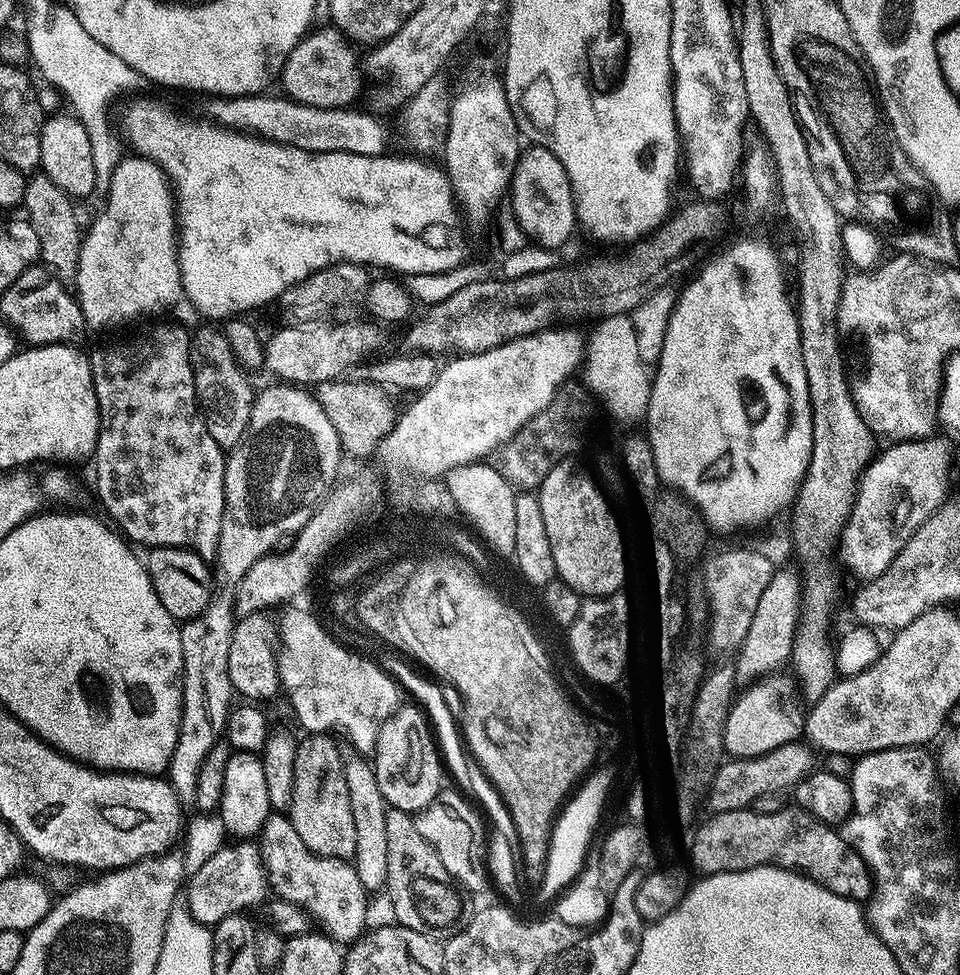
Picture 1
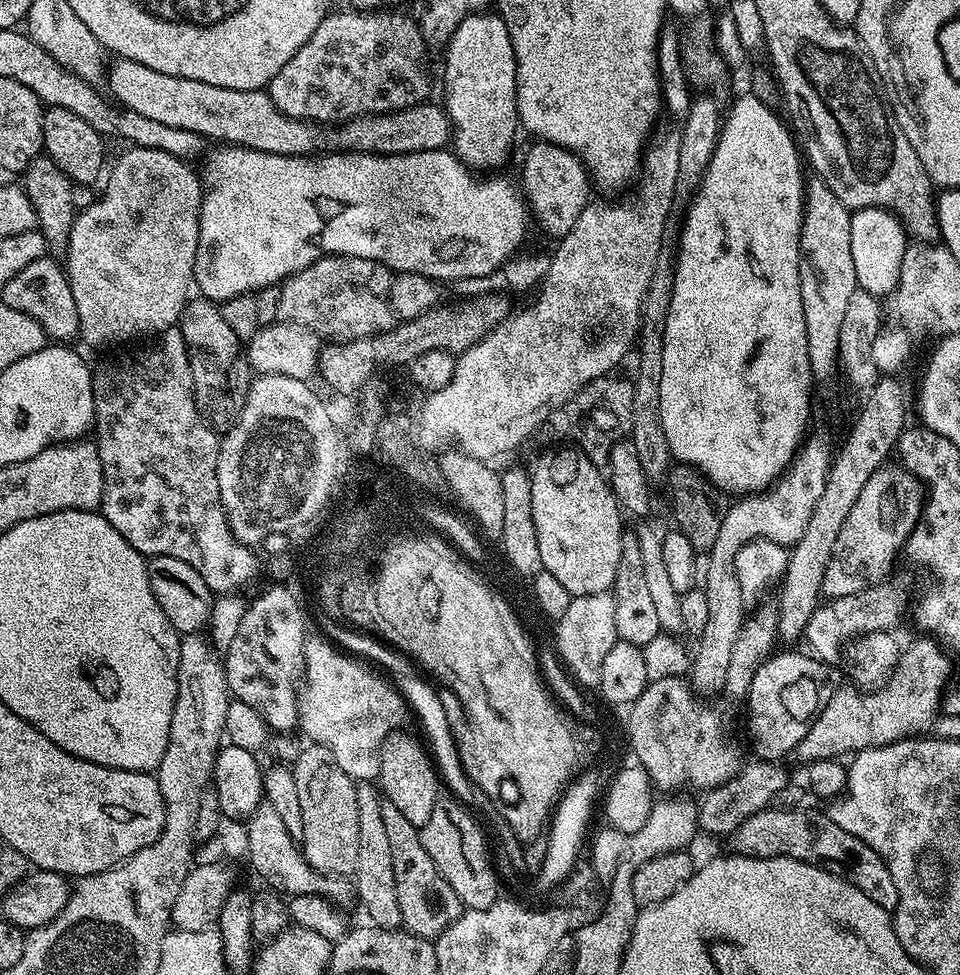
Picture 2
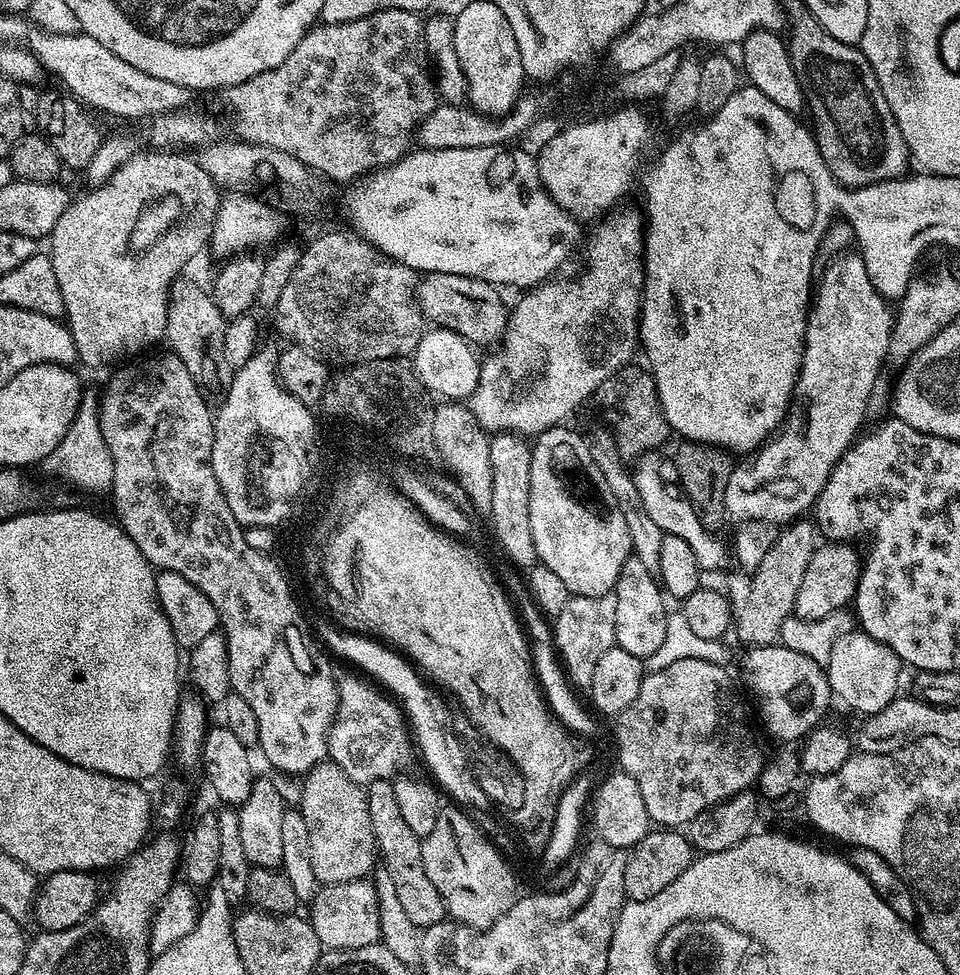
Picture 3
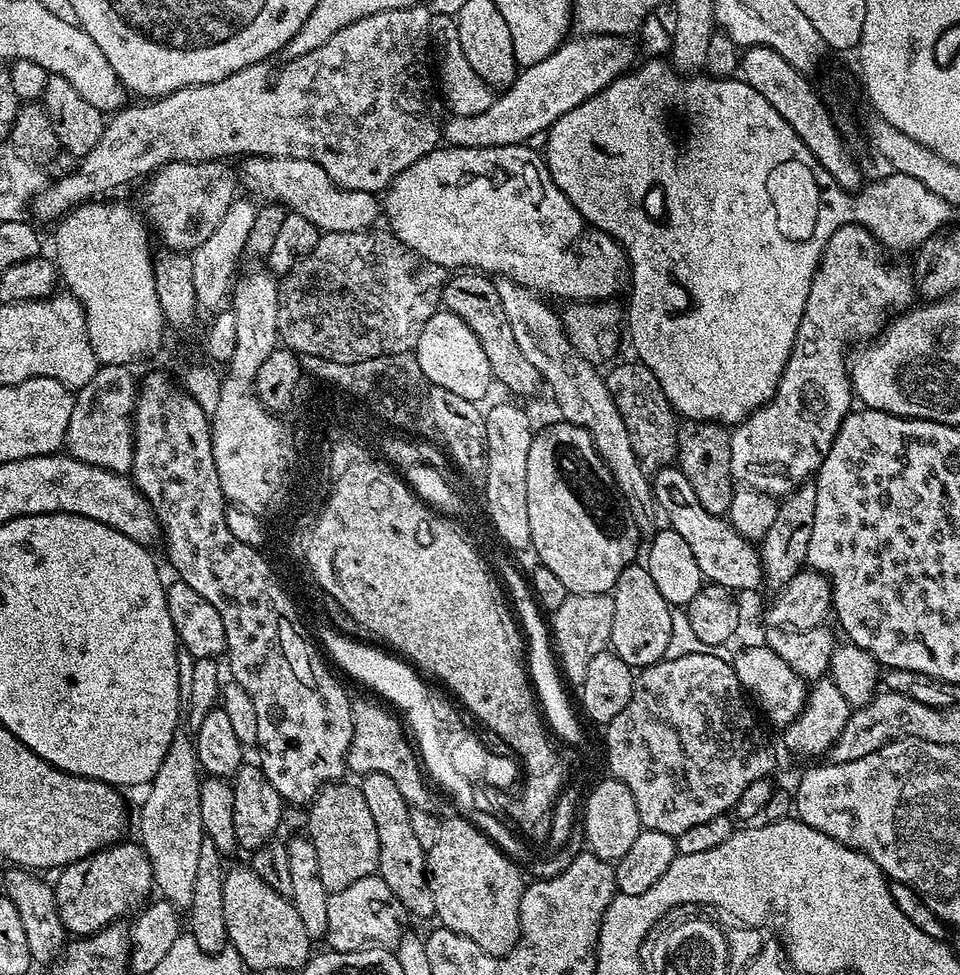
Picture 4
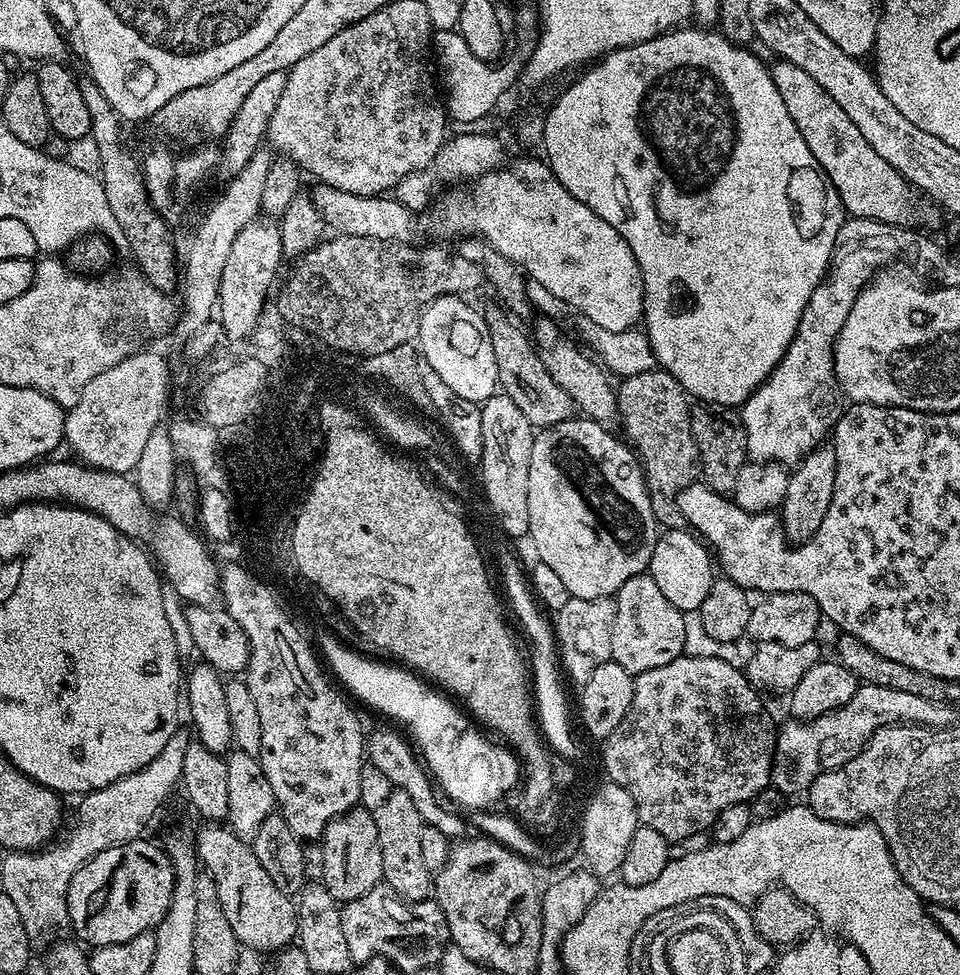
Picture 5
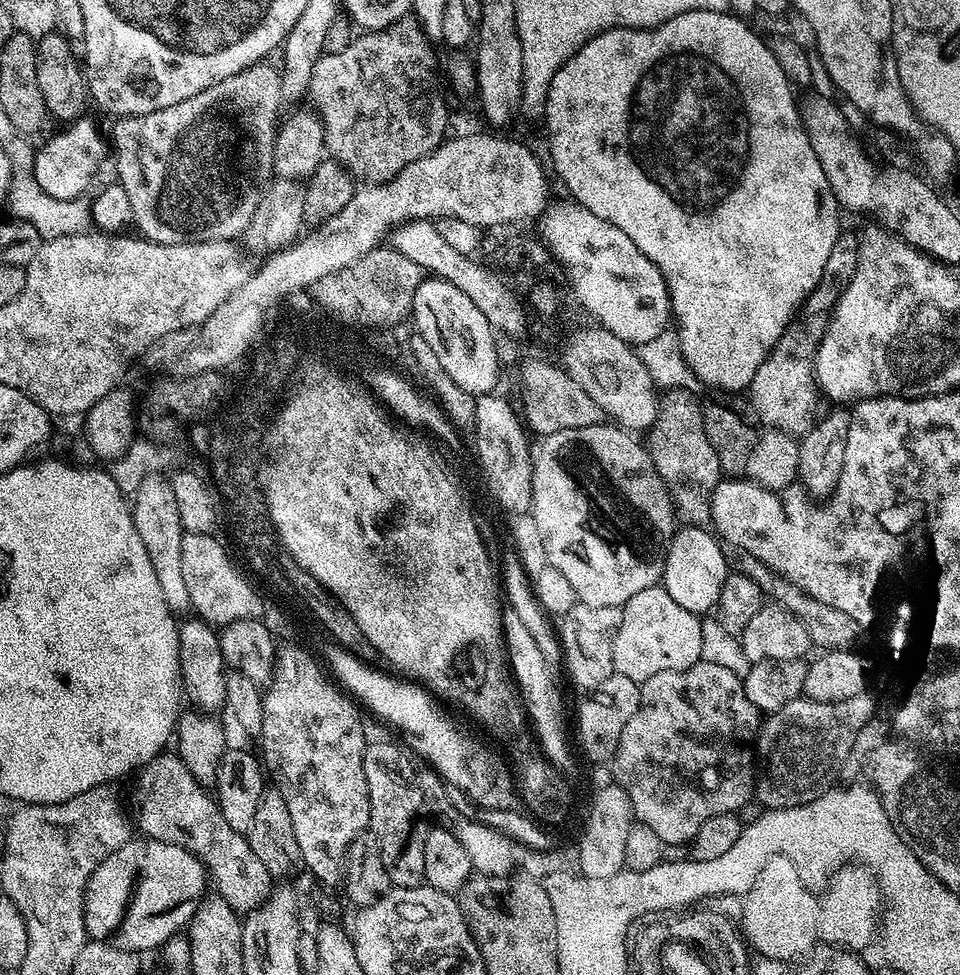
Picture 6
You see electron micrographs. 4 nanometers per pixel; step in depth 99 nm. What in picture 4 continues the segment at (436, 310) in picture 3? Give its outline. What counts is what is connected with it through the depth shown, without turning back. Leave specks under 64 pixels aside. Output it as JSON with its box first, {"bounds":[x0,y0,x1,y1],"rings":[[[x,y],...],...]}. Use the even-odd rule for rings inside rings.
{"bounds":[441,272,542,396],"rings":[[[480,272],[457,273],[449,277],[441,288],[441,305],[445,311],[462,318],[473,330],[486,353],[493,379],[498,384],[501,383],[520,396],[532,396],[542,388],[540,371],[533,366],[530,358],[526,358],[526,354],[522,354],[521,347],[514,340],[512,326],[506,317],[493,279]]]}

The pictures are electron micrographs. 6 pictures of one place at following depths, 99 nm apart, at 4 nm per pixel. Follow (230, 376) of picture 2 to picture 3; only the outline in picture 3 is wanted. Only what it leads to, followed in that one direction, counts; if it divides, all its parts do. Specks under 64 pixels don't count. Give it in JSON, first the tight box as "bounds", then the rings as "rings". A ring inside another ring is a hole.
{"bounds":[165,277,226,384],"rings":[[[179,277],[168,294],[165,341],[169,349],[181,358],[190,374],[206,384],[216,370],[213,360],[207,354],[206,342],[215,337],[217,339],[223,333],[226,320],[212,300],[211,293],[205,287],[202,289],[194,281],[185,278]]]}

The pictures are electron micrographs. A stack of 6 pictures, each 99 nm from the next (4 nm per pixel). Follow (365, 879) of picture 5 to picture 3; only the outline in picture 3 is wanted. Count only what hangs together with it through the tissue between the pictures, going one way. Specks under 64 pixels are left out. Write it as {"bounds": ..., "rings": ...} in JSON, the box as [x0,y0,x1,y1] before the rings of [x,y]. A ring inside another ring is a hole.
{"bounds":[304,762,378,885],"rings":[[[331,762],[313,767],[316,774],[310,778],[310,800],[306,800],[304,820],[310,834],[310,856],[313,859],[314,878],[317,885],[341,884],[351,880],[363,880],[378,862],[374,830],[370,826],[370,806],[366,806],[367,791]]]}

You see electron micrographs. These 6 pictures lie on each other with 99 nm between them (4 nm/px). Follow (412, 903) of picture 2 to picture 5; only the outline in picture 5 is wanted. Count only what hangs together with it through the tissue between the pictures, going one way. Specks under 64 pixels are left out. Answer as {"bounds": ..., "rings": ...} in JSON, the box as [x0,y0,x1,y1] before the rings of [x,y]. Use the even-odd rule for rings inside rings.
{"bounds":[360,766,434,902],"rings":[[[370,766],[361,767],[360,770],[360,804],[374,818],[374,826],[378,826],[378,846],[382,850],[382,870],[384,871],[383,883],[396,891],[397,896],[405,902],[415,902],[429,899],[434,892],[434,876],[422,859],[422,830],[425,819],[421,816],[414,798],[402,788],[387,786],[378,770]]]}

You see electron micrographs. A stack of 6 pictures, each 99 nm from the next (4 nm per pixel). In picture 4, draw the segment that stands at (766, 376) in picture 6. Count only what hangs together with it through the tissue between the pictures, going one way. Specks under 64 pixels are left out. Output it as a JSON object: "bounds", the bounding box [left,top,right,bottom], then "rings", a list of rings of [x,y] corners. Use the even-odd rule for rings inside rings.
{"bounds":[731,224,908,498],"rings":[[[844,224],[836,228],[826,242],[824,253],[820,255],[820,265],[812,275],[802,322],[798,326],[792,354],[784,368],[784,377],[776,388],[776,395],[764,407],[757,408],[731,433],[733,461],[740,462],[744,456],[745,466],[756,468],[752,472],[751,483],[758,492],[784,498],[803,485],[811,472],[812,475],[819,473],[840,428],[853,411],[854,387],[850,379],[850,364],[849,361],[844,361],[848,343],[855,336],[875,337],[889,319],[888,307],[898,303],[908,292],[902,273],[887,272],[880,265],[880,252],[882,253],[882,248],[876,237],[860,224]]]}

